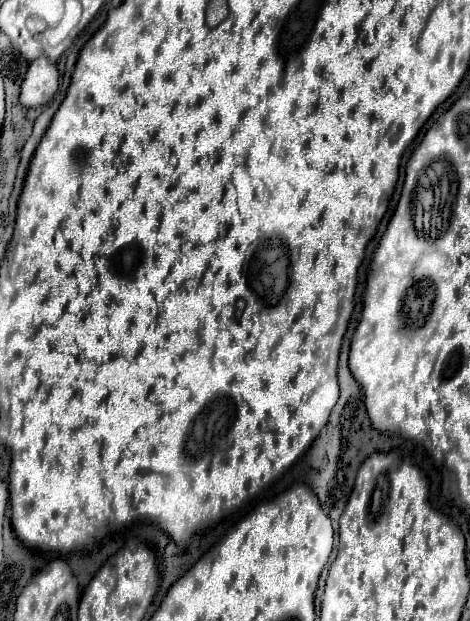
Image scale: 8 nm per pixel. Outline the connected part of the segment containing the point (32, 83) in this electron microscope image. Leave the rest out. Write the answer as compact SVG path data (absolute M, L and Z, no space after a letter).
M38 57L30 63L26 77L20 89L20 103L24 107L40 107L46 105L60 85L60 73L54 63L46 57Z

